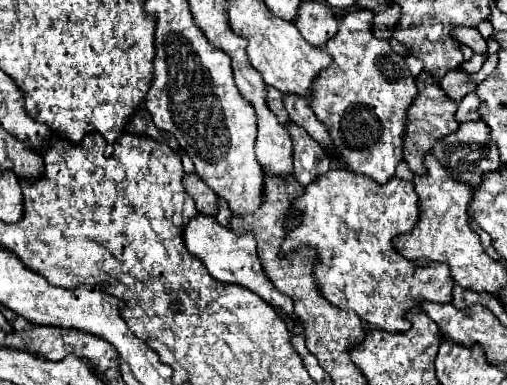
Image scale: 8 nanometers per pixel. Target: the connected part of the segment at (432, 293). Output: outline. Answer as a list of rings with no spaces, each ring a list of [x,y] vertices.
[[[331,168],[293,200],[291,214],[285,218],[287,234],[279,254],[287,256],[305,246],[315,250],[313,278],[325,300],[341,310],[353,310],[379,330],[405,332],[409,322],[403,320],[403,314],[409,308],[421,300],[445,304],[453,298],[449,266],[415,266],[391,244],[393,236],[409,232],[417,218],[419,206],[411,182],[393,176],[385,184],[377,184],[361,174]]]

